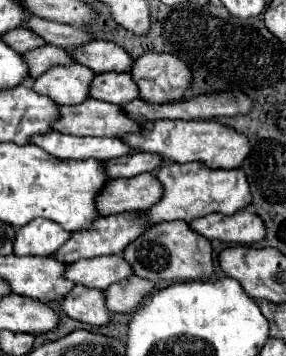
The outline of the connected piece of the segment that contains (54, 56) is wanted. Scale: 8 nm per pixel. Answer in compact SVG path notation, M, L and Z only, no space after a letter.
M53 45L33 49L33 51L25 53L23 57L29 63L29 75L31 77L39 77L41 73L45 73L57 65L73 65L75 63L73 57L69 57L69 53L65 49L53 47Z

